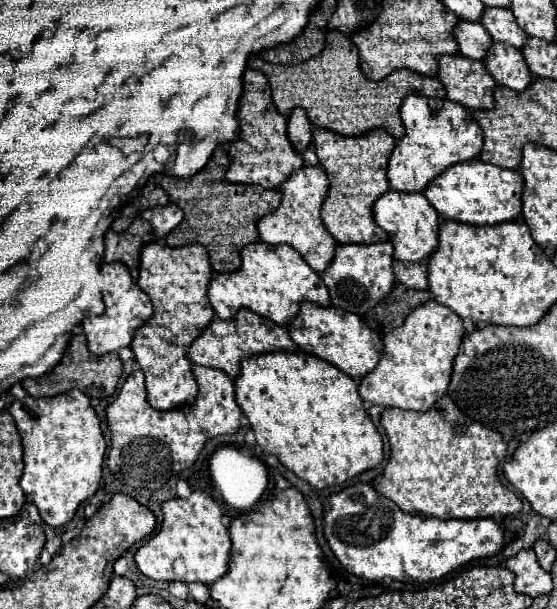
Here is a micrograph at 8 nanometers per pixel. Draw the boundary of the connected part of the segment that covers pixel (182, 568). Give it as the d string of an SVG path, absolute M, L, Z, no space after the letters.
M194 490L190 498L172 498L162 504L164 524L142 548L138 548L134 560L140 572L152 580L162 582L202 582L212 584L228 572L230 562L230 536L222 524L222 506L204 490Z

